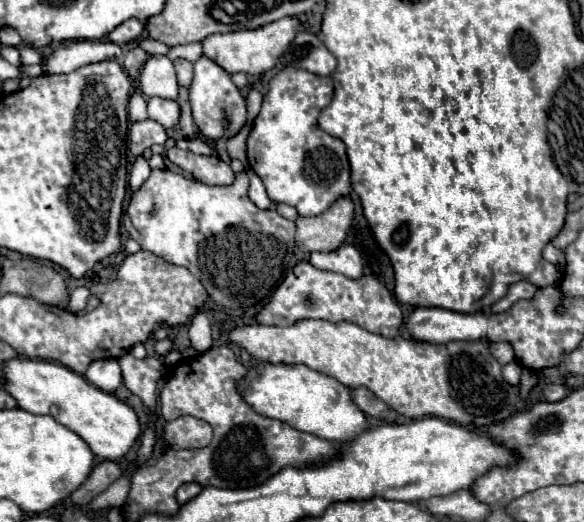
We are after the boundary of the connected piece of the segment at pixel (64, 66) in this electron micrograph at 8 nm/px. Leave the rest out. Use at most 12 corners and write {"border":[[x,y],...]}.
{"border":[[62,42],[42,56],[50,74],[122,54],[114,42]]}

